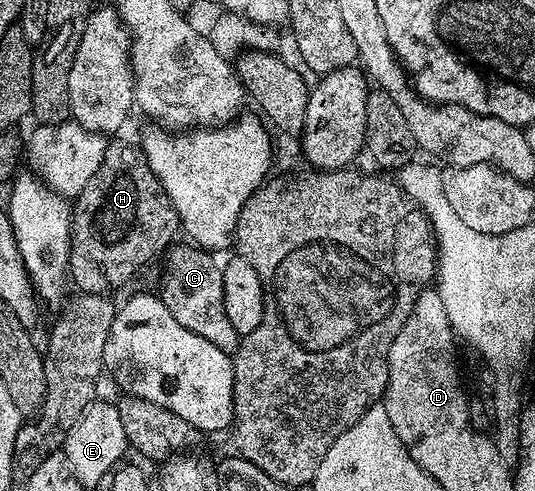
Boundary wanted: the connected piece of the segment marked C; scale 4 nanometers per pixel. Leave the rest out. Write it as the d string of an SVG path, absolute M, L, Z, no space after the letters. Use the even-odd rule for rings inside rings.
M179 241L166 252L167 268L163 271L163 304L177 317L180 325L185 325L189 333L197 333L197 337L205 337L205 341L215 345L217 349L231 353L239 346L240 336L237 329L229 321L225 313L225 289L223 288L223 269L212 252L192 245L187 241Z

